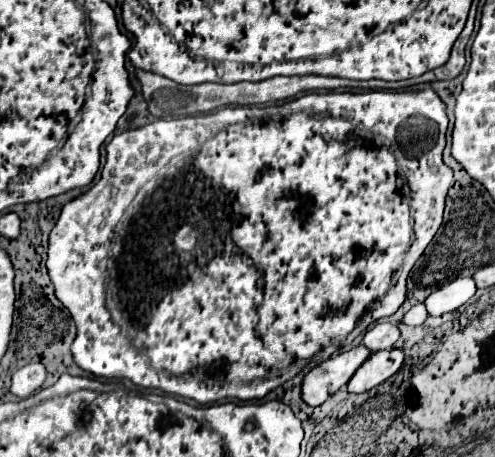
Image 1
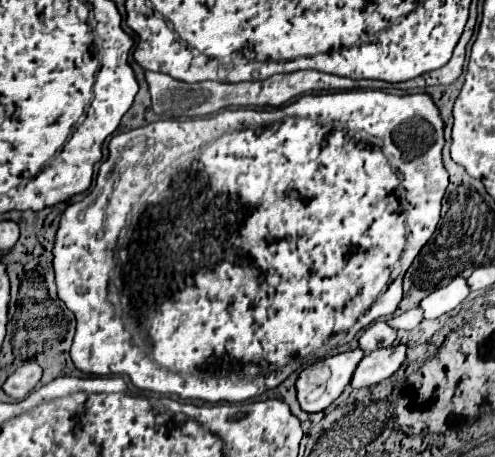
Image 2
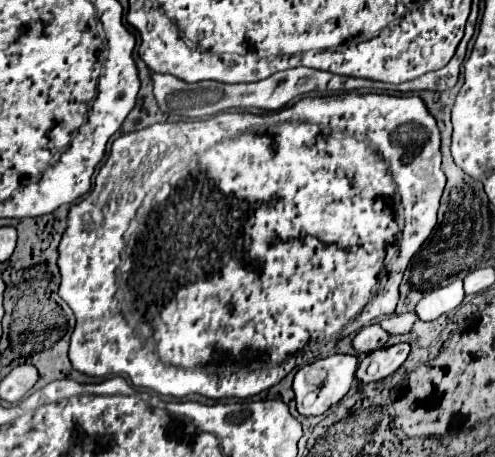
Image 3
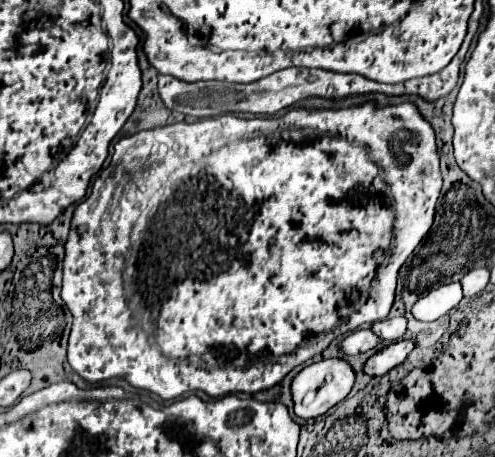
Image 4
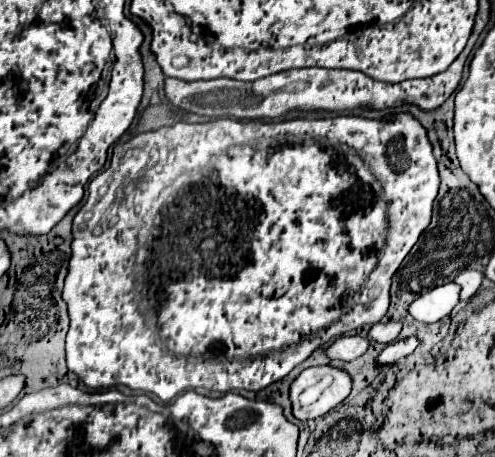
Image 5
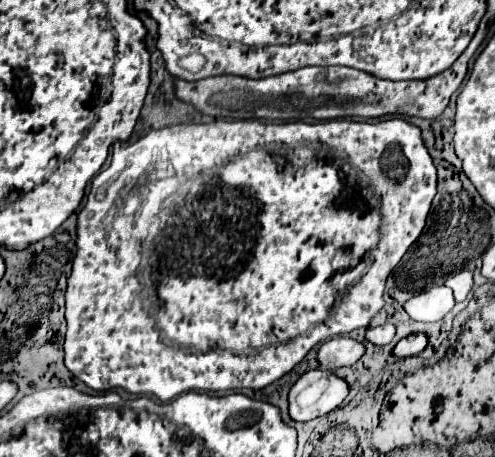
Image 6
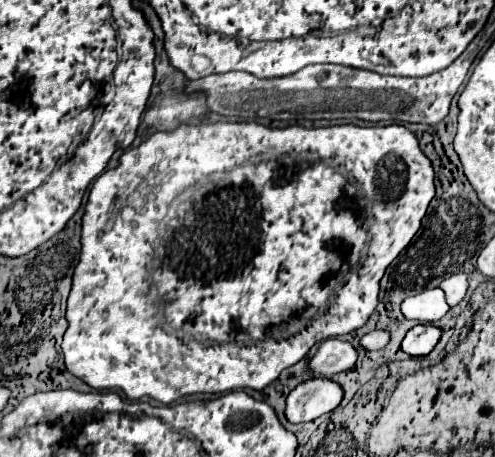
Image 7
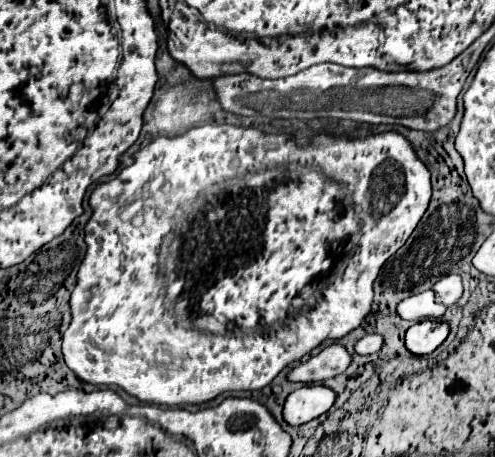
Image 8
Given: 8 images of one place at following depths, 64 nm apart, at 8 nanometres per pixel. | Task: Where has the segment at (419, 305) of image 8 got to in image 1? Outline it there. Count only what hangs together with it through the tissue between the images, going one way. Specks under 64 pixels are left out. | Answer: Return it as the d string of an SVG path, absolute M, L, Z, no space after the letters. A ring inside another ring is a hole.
M458 276L450 284L434 290L426 300L424 306L430 316L442 316L446 312L458 310L462 304L466 304L476 292L474 280L468 276Z

